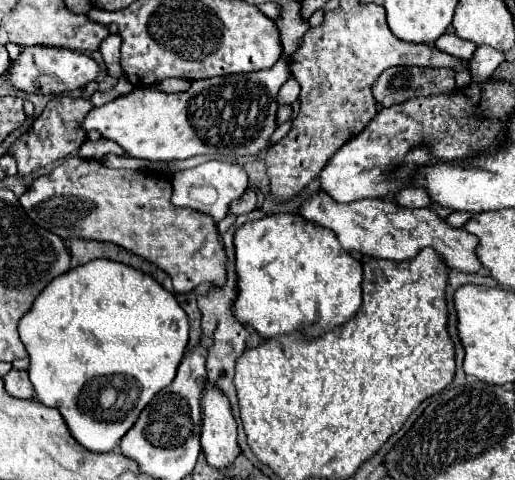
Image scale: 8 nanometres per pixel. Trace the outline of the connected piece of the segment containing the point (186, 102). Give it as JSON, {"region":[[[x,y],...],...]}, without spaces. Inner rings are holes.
{"region":[[[287,54],[281,56],[281,62],[275,62],[275,66],[267,70],[247,72],[247,74],[229,74],[221,78],[207,78],[207,80],[195,80],[191,82],[191,88],[187,92],[159,92],[155,88],[137,88],[129,92],[127,96],[121,96],[113,102],[107,102],[101,108],[91,108],[91,112],[85,116],[81,128],[83,130],[99,130],[103,138],[109,138],[117,142],[129,156],[141,158],[141,160],[159,160],[159,162],[171,162],[171,160],[185,160],[197,154],[225,154],[225,156],[247,156],[257,154],[263,148],[267,148],[271,134],[277,130],[277,92],[281,84],[289,78],[287,68]]]}

